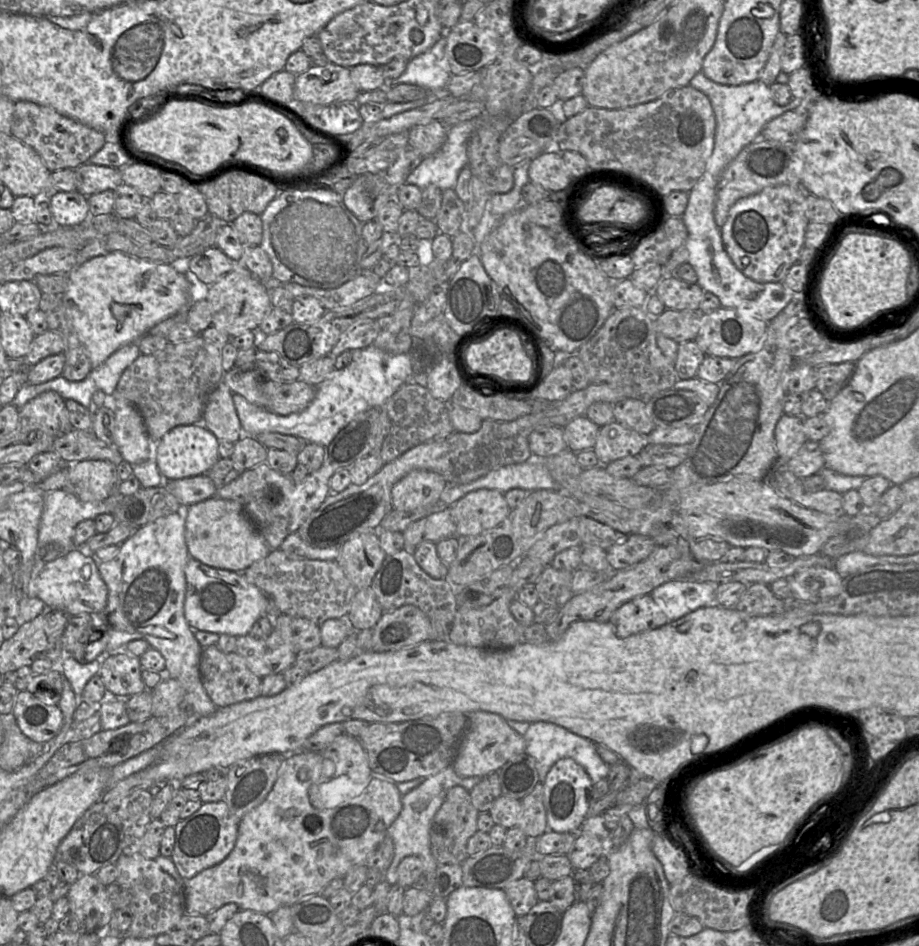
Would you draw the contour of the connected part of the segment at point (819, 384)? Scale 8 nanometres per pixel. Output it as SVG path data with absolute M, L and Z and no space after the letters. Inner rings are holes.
M843 362L815 368L815 389L830 402L846 384L854 367L853 362Z

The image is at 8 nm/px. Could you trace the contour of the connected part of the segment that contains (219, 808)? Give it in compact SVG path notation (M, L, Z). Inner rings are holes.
M223 801L207 802L191 816L181 819L175 826L175 842L171 854L177 873L190 879L199 872L223 861L235 845L238 825Z

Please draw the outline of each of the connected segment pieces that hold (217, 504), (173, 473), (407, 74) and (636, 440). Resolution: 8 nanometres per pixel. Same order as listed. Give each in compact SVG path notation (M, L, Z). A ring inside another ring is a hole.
M212 497L184 508L185 542L191 559L212 568L242 573L269 554L267 543L237 501Z
M202 424L178 426L153 444L153 457L164 480L179 480L207 474L219 458L218 439Z
M446 36L438 40L427 52L408 60L398 83L424 86L430 91L446 91L451 77L446 59Z
M614 421L599 427L592 450L595 452L601 466L606 467L613 461L637 456L647 444L647 436Z

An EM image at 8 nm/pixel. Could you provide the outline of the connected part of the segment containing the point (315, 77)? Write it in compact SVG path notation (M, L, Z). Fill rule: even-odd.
M331 63L325 66L311 65L305 72L296 75L294 85L294 98L312 104L355 103L359 92L350 69Z

